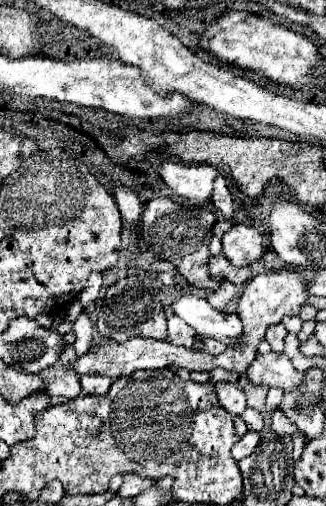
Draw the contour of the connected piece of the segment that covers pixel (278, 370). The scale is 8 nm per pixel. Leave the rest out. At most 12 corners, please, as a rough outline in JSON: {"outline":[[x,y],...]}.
{"outline":[[259,354],[247,378],[269,388],[293,390],[297,372],[285,354]]}

